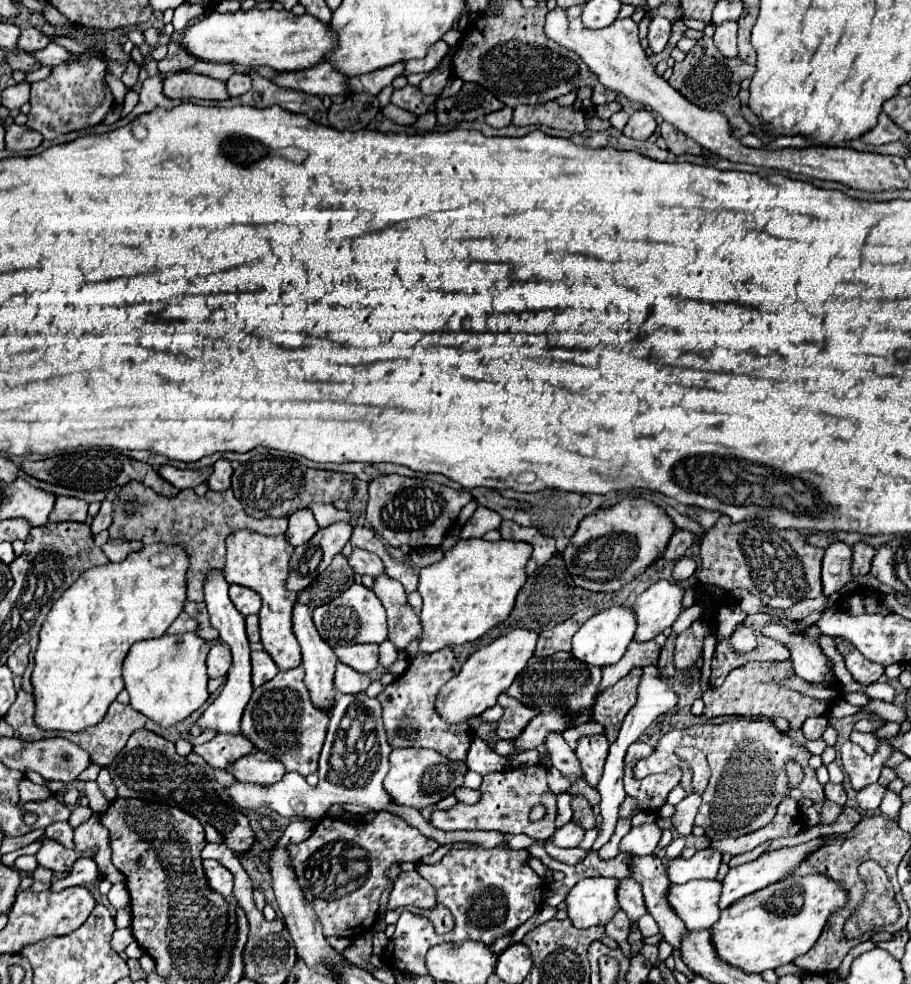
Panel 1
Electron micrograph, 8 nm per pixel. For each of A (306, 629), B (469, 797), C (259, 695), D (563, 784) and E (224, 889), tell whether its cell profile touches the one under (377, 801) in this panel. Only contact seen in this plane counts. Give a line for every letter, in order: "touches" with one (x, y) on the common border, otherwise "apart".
A: touches (334, 704)
B: apart
C: touches (323, 742)
D: apart
E: apart

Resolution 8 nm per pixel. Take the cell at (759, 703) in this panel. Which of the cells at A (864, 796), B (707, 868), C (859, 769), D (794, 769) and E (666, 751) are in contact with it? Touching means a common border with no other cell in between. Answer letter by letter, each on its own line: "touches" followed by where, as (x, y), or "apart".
A: apart
B: apart
C: apart
D: apart
E: touches (750, 718)

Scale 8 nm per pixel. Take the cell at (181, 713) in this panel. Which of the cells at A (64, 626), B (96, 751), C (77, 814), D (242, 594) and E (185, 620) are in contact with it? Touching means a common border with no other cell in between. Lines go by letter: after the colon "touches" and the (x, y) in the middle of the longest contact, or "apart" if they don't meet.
A: touches (129, 651)
B: touches (138, 712)
C: apart
D: apart
E: touches (173, 633)

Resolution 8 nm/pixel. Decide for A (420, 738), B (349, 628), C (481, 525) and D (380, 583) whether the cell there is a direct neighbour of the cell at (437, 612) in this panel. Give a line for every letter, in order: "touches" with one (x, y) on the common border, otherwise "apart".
A: touches (430, 652)
B: apart
C: touches (468, 538)
D: touches (420, 623)

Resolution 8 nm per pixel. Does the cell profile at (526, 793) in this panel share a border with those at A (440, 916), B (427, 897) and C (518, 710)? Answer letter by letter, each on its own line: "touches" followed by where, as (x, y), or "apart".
A: apart
B: apart
C: apart

